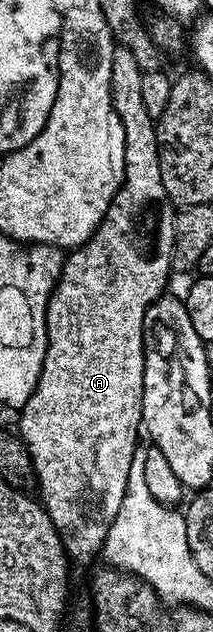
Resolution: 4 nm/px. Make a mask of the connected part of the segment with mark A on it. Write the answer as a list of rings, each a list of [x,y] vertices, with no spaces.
[[[117,46],[113,49],[111,58],[111,98],[113,99],[113,110],[119,121],[119,128],[125,131],[125,160],[123,156],[123,179],[120,181],[117,192],[113,195],[113,201],[109,207],[109,213],[101,219],[101,224],[93,232],[87,243],[80,248],[74,248],[66,255],[65,265],[61,271],[61,277],[53,286],[53,293],[49,296],[49,305],[45,311],[45,329],[47,330],[47,350],[41,363],[39,382],[27,398],[27,402],[19,410],[21,416],[21,429],[19,435],[25,441],[27,450],[31,454],[31,462],[35,466],[37,475],[37,488],[40,503],[45,513],[51,518],[51,522],[61,533],[61,541],[65,547],[65,553],[70,561],[89,560],[93,555],[100,553],[105,547],[105,539],[115,522],[115,514],[119,514],[119,506],[123,506],[123,498],[127,490],[127,478],[131,474],[131,462],[133,456],[139,450],[137,444],[137,432],[142,431],[141,403],[143,402],[143,370],[145,369],[145,315],[151,305],[166,291],[165,283],[171,277],[171,266],[173,258],[173,225],[175,208],[169,203],[169,196],[163,190],[163,178],[159,170],[159,150],[157,149],[157,125],[155,118],[147,114],[147,106],[143,106],[143,72],[139,62],[131,54],[131,50]]]

